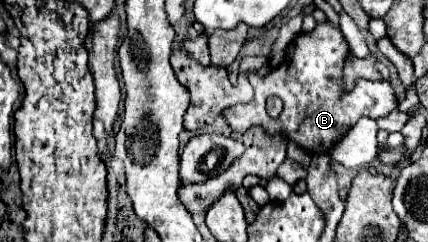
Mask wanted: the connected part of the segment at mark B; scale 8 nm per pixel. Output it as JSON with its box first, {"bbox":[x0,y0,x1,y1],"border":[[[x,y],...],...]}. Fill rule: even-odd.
{"bbox":[221,20,397,154],"border":[[[325,20],[317,24],[313,32],[297,34],[287,48],[287,60],[267,76],[249,72],[247,78],[255,88],[255,98],[249,104],[235,104],[225,108],[221,116],[237,134],[245,134],[249,128],[261,126],[265,134],[281,134],[305,152],[329,154],[331,148],[341,142],[343,136],[359,122],[359,118],[379,120],[397,108],[393,88],[387,80],[371,82],[359,78],[355,80],[353,90],[345,90],[343,66],[349,52],[349,44],[341,28]],[[269,96],[279,96],[283,100],[283,112],[279,118],[269,118],[265,112],[265,102]]]}

